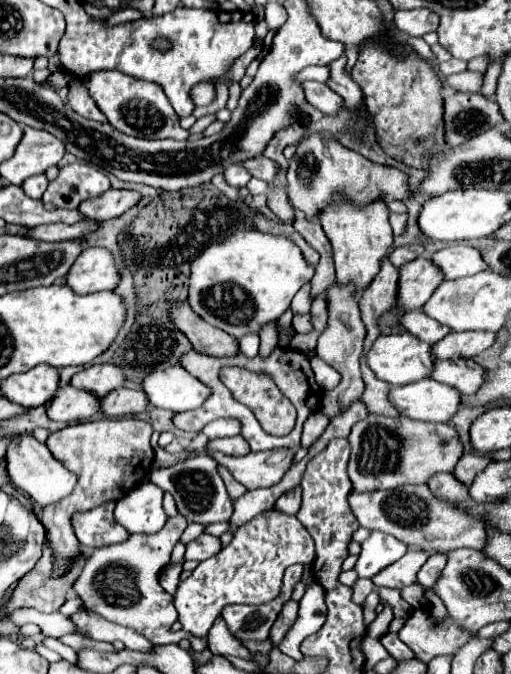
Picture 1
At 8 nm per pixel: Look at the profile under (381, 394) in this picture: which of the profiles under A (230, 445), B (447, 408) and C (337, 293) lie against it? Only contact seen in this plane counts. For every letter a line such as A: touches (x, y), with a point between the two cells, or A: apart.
A: apart
B: touches (391, 403)
C: touches (361, 375)

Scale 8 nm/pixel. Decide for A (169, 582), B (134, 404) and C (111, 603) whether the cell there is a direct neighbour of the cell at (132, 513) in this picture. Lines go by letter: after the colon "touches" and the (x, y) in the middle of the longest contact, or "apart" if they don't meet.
A: apart
B: apart
C: touches (150, 533)

